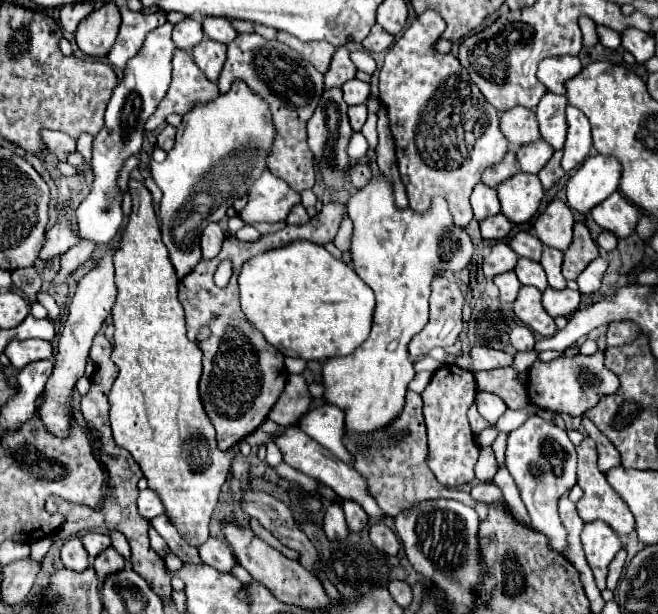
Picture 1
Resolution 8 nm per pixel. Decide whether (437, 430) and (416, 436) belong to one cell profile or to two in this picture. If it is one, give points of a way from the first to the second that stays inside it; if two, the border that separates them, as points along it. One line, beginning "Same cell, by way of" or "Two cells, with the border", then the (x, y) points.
Two cells, with the border (421, 394), (423, 415), (427, 428), (428, 455), (426, 462), (428, 468), (432, 470), (436, 480), (442, 486), (449, 489), (462, 489)

